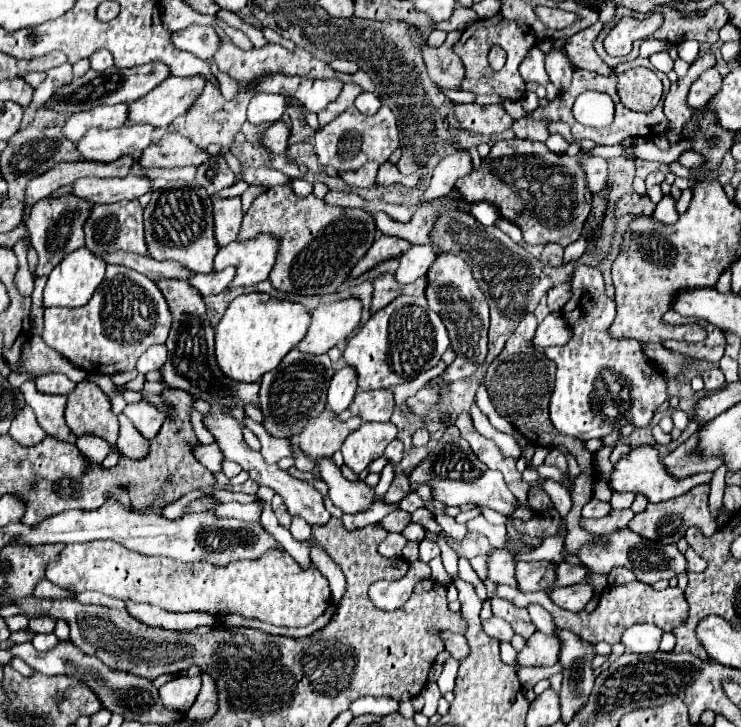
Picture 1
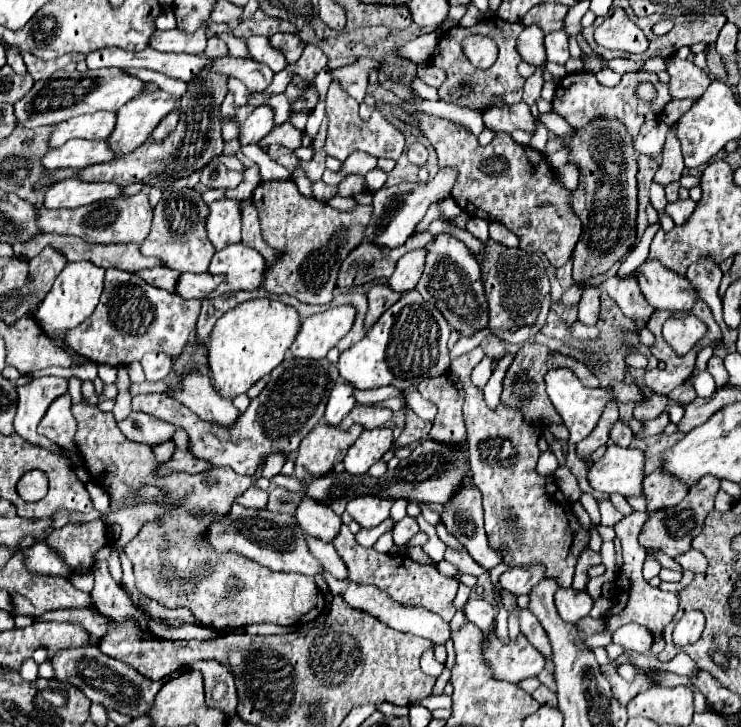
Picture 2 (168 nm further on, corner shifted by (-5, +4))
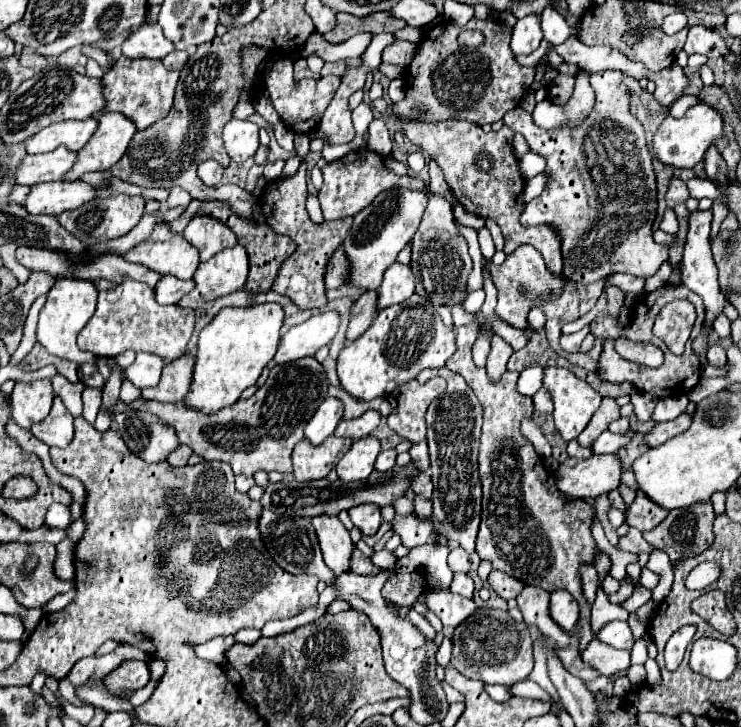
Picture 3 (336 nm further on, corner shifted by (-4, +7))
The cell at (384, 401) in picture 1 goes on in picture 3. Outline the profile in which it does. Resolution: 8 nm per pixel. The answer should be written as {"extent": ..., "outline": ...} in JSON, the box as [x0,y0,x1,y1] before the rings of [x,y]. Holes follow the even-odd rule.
{"extent":[334,410,380,440],"outline":[[[368,410],[366,414],[362,414],[356,420],[342,420],[336,430],[334,436],[338,438],[352,438],[352,440],[360,440],[364,436],[370,436],[370,432],[380,424],[380,414]]]}

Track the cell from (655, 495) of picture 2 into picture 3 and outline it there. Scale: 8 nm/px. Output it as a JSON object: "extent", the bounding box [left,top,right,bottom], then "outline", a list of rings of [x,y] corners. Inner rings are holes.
{"extent":[626,496,668,532],"outline":[[[636,496],[636,500],[630,504],[628,512],[626,512],[626,524],[630,528],[638,528],[640,532],[646,532],[650,528],[656,528],[668,512],[664,512],[664,508],[656,508],[656,504],[650,504],[650,500],[646,496]]]}

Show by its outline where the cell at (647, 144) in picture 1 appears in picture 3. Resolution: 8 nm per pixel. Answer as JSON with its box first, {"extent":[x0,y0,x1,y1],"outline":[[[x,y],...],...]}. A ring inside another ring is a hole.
{"extent":[652,104,722,168],"outline":[[[694,104],[678,120],[672,116],[664,118],[664,122],[654,132],[652,138],[654,158],[658,158],[662,164],[670,168],[694,168],[704,158],[708,146],[714,144],[720,136],[722,136],[722,114],[710,104]]]}

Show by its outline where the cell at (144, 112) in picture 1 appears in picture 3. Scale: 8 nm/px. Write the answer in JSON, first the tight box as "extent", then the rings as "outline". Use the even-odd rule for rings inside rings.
{"extent":[66,112,136,182],"outline":[[[104,112],[98,118],[98,128],[88,144],[78,152],[74,166],[66,172],[66,182],[80,180],[86,172],[110,170],[126,152],[132,136],[136,134],[134,124],[118,112]]]}

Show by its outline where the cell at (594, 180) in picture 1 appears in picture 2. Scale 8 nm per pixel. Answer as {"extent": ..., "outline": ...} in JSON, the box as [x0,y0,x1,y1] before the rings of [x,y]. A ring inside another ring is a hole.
{"extent":[555,163,579,191],"outline":[[[567,163],[567,165],[563,165],[561,169],[557,169],[555,171],[557,173],[557,177],[559,177],[559,181],[567,187],[567,189],[571,189],[571,191],[575,191],[577,189],[577,185],[579,185],[579,167],[575,165],[575,163]]]}

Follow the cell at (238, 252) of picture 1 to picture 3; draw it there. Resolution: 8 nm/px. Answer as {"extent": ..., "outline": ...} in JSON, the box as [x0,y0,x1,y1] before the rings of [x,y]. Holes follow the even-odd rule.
{"extent":[178,246,248,308],"outline":[[[234,246],[202,262],[194,272],[194,290],[186,294],[178,306],[180,308],[200,308],[204,302],[216,300],[224,294],[242,290],[248,278],[248,254],[244,248]]]}

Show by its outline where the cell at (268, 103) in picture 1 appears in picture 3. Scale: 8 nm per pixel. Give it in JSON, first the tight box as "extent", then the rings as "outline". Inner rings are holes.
{"extent":[224,120,258,162],"outline":[[[230,120],[224,126],[224,148],[234,162],[252,158],[258,150],[258,126],[250,120]]]}

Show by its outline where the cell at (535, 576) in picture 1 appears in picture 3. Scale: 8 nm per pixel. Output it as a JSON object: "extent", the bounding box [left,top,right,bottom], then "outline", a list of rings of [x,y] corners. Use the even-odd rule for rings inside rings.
{"extent":[488,570,524,600],"outline":[[[492,570],[488,574],[488,584],[504,600],[516,598],[518,592],[524,588],[524,584],[520,584],[516,578],[512,578],[512,576],[508,576],[506,572],[500,572],[500,570]]]}

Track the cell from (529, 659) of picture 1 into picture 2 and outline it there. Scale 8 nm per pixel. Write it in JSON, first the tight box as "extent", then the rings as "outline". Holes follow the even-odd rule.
{"extent":[487,631,545,683],"outline":[[[487,631],[489,635],[489,647],[487,647],[487,659],[493,667],[497,679],[519,683],[521,679],[535,677],[545,667],[545,655],[537,651],[525,635],[521,635],[515,643],[503,645],[497,641],[495,631]]]}

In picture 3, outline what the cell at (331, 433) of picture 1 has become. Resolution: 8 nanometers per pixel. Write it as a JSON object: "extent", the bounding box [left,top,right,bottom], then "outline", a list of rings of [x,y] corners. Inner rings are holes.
{"extent":[292,436,352,482],"outline":[[[330,436],[324,440],[324,444],[312,448],[308,440],[302,440],[296,444],[292,452],[292,464],[294,464],[294,478],[298,482],[310,482],[310,480],[322,480],[328,476],[332,468],[336,468],[338,460],[350,450],[352,440]]]}

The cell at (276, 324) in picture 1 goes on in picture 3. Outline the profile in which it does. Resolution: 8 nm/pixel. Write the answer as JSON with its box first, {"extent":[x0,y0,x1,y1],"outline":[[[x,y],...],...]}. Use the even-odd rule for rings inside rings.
{"extent":[184,304,284,414],"outline":[[[280,304],[222,308],[200,332],[194,374],[190,390],[184,396],[184,406],[202,414],[214,414],[226,406],[232,406],[248,386],[256,384],[264,366],[272,360],[278,348],[282,324],[284,310]]]}

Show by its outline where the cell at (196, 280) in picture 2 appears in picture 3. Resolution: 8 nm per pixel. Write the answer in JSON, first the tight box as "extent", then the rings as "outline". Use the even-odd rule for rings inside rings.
{"extent":[154,276,194,304],"outline":[[[162,276],[154,286],[154,296],[158,304],[176,304],[182,296],[186,296],[194,284],[190,280],[176,280],[174,276]]]}

